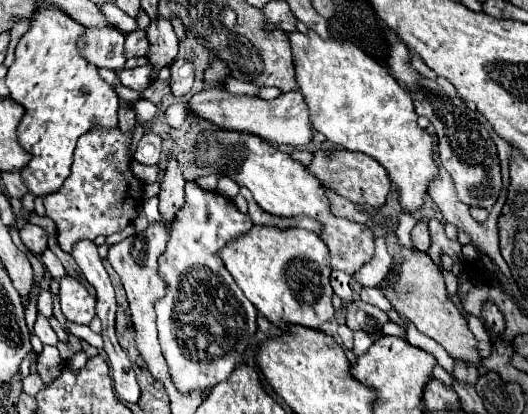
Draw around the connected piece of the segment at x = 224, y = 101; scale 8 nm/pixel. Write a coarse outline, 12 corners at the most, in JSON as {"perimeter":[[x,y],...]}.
{"perimeter":[[208,89],[164,111],[188,115],[272,143],[310,143],[302,93],[272,101]]}

